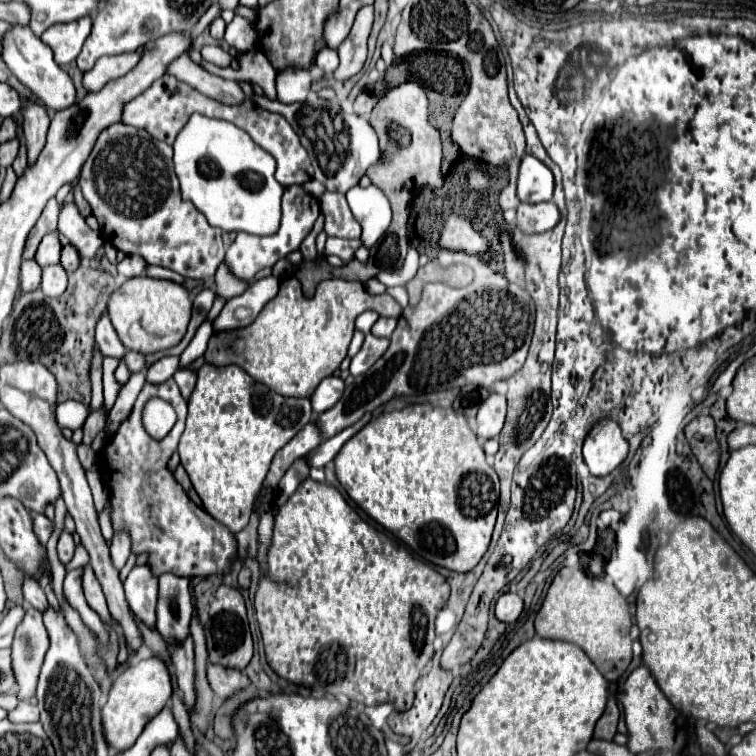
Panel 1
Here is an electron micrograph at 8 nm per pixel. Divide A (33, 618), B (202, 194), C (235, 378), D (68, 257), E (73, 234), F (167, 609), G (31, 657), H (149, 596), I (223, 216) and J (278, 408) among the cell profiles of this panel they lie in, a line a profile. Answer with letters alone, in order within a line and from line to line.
A G
B I
C J
D
E
F
H

